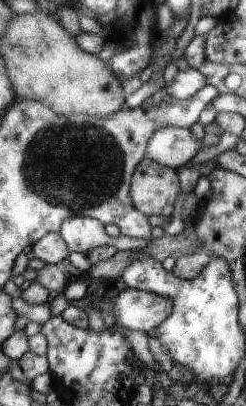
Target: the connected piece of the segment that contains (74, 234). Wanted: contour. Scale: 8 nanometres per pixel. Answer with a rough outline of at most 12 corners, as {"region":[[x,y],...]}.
{"region":[[76,215],[60,225],[59,235],[71,252],[101,246],[142,250],[145,239],[111,237],[105,225],[91,216]]}

